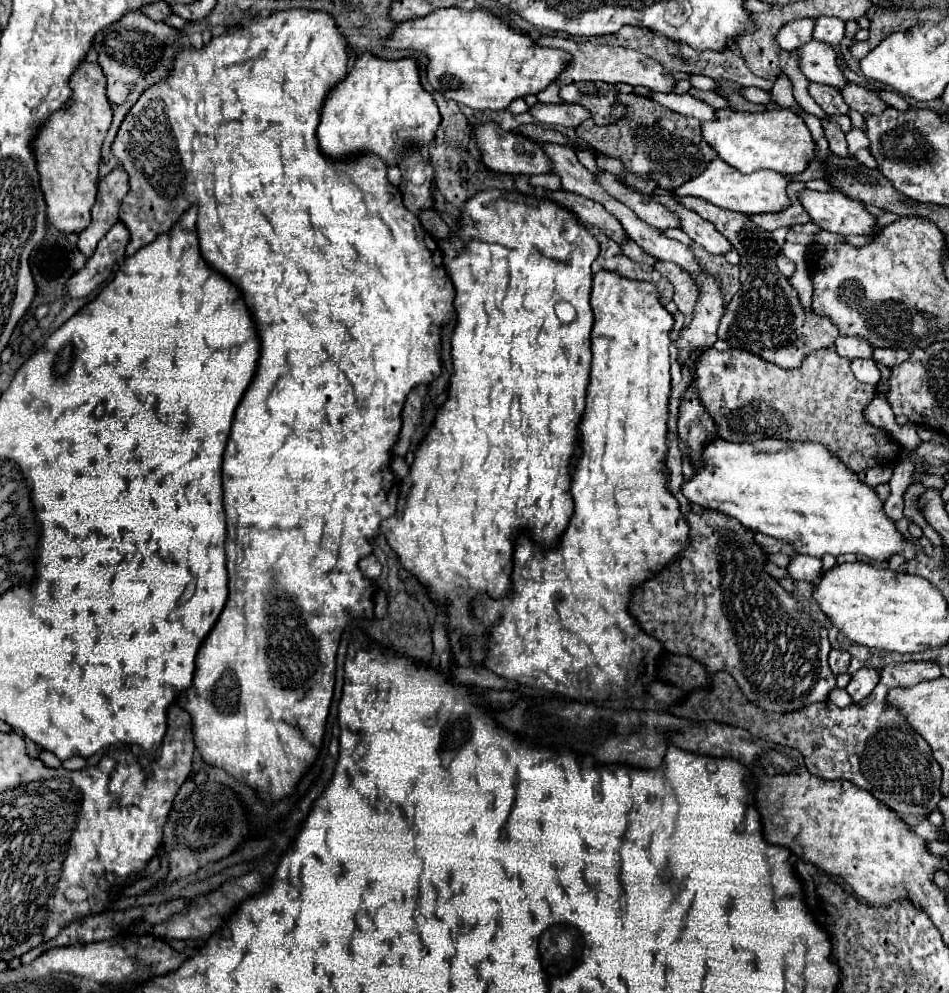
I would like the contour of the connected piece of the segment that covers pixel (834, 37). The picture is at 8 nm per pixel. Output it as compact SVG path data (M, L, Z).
M822 16L822 18L816 18L814 38L822 40L822 42L826 42L830 46L838 46L844 40L844 36L846 36L844 28L846 28L846 22L842 22L840 18Z

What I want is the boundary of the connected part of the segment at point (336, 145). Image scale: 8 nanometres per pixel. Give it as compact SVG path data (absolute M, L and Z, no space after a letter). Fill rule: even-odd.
M372 52L356 58L342 82L330 88L320 110L318 142L330 158L374 152L384 162L396 164L404 144L430 144L440 126L438 106L420 84L420 70L414 58L384 60Z

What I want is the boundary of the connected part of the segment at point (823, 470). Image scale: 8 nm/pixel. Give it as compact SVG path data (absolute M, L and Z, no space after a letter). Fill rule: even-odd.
M714 440L704 450L704 468L698 470L688 484L682 484L682 494L702 508L720 510L732 514L738 522L754 532L762 532L772 538L790 542L800 554L810 554L822 558L824 554L862 554L870 560L890 560L894 554L904 554L906 560L916 556L912 542L898 532L896 524L884 512L884 504L872 486L866 486L844 462L838 462L826 446L818 442L778 442L778 440L758 440L758 442L728 442Z

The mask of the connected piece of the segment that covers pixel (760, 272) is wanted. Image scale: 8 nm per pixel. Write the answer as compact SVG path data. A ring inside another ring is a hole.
M674 194L674 198L684 208L698 212L698 216L712 222L718 232L726 234L726 238L730 238L732 246L742 258L740 264L748 270L746 282L734 294L720 320L718 336L722 340L726 340L732 348L748 350L782 368L794 368L798 366L798 362L802 362L806 354L834 344L834 340L838 338L838 328L830 322L830 318L804 310L798 292L792 288L790 280L776 268L776 256L780 254L780 246L768 230L758 228L748 214L718 208L702 198L678 194Z

